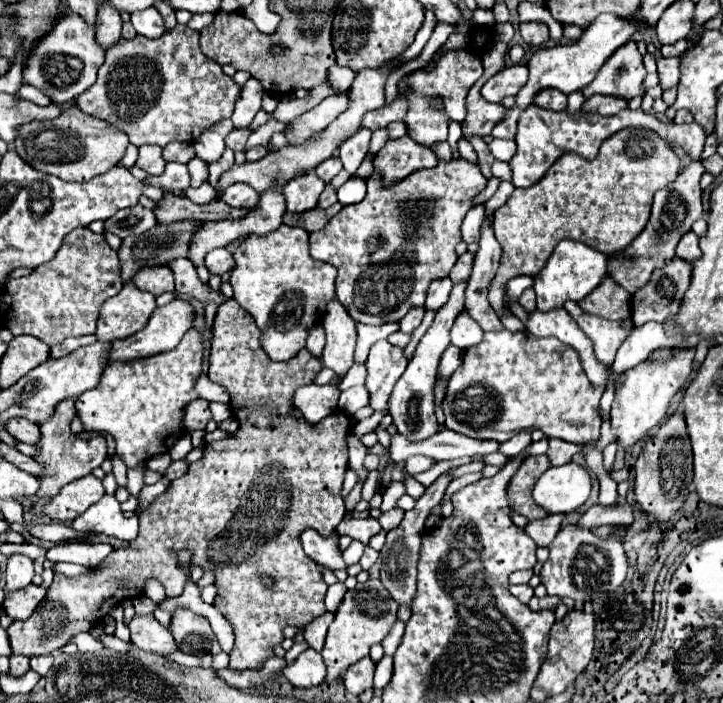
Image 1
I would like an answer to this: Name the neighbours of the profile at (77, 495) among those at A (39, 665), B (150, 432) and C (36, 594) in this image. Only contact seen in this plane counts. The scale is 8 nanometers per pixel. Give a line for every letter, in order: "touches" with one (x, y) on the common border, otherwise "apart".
A: apart
B: apart
C: apart

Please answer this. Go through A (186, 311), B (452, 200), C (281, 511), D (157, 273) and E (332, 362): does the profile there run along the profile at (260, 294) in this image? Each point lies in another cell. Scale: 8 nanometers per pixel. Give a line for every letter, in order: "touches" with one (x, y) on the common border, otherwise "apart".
A: apart
B: touches (325, 262)
C: touches (261, 335)
D: apart
E: touches (325, 309)

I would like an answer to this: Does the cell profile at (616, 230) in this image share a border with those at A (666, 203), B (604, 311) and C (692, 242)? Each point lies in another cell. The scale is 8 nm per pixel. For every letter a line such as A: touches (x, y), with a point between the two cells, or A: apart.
A: touches (648, 218)
B: apart
C: apart

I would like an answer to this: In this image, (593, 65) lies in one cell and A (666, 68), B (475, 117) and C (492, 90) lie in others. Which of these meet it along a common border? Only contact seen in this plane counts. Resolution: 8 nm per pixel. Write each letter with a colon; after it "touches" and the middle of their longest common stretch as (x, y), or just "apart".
A: apart
B: touches (498, 122)
C: touches (526, 80)

